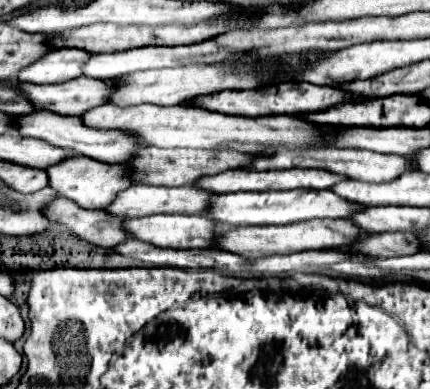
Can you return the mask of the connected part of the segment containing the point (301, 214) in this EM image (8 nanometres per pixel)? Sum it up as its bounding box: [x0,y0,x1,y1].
[209,190,357,226]

